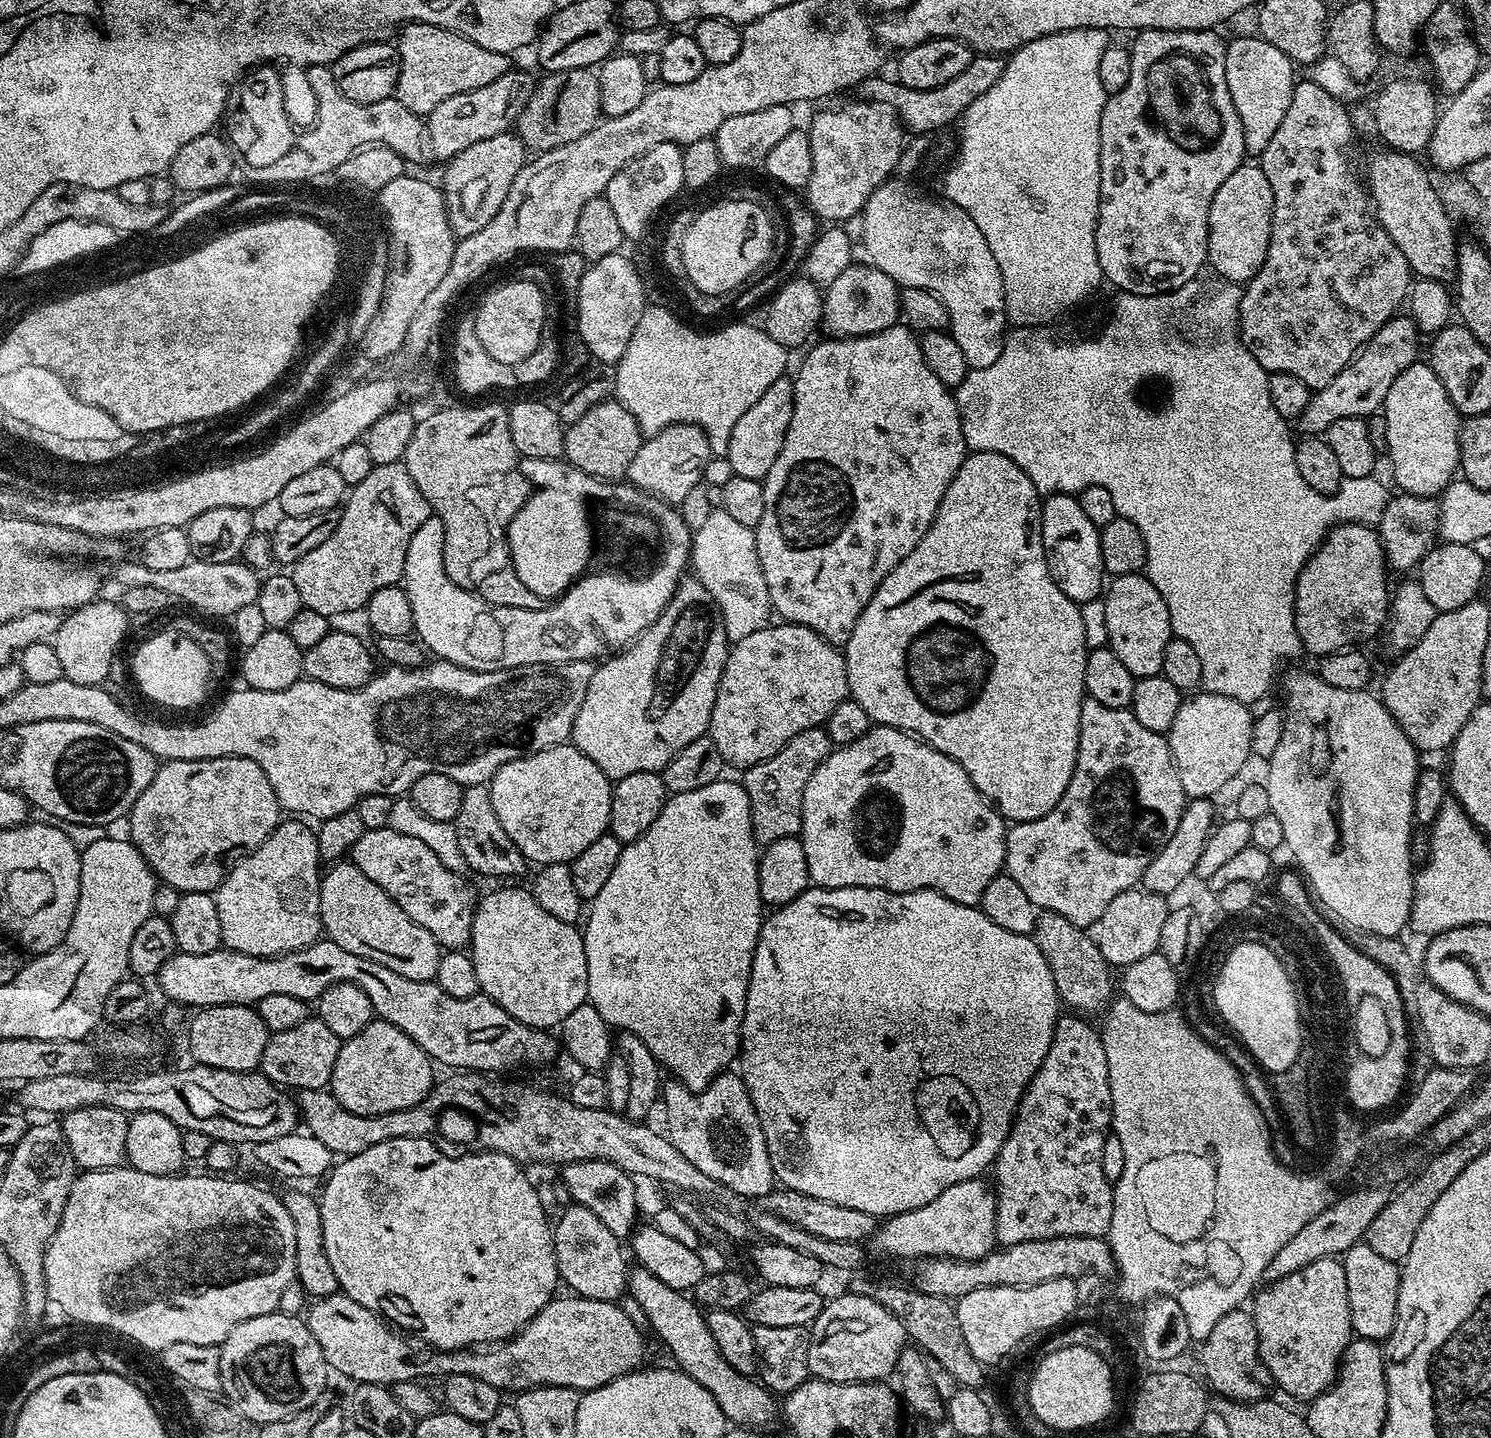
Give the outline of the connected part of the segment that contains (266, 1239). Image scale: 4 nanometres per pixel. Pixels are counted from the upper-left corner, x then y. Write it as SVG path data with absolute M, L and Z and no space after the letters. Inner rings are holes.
M121 1166L118 1168L103 1168L100 1172L81 1171L77 1175L72 1189L68 1195L66 1202L66 1210L62 1210L62 1218L58 1230L54 1234L54 1238L49 1242L48 1249L44 1251L44 1273L46 1274L46 1286L48 1287L48 1299L53 1305L56 1304L65 1312L69 1321L75 1322L77 1325L93 1324L96 1328L109 1328L112 1332L117 1332L120 1336L125 1336L128 1340L140 1344L144 1350L159 1350L166 1346L174 1346L174 1342L195 1342L198 1346L217 1346L223 1344L225 1338L230 1334L230 1330L234 1330L234 1326L238 1326L242 1322L246 1322L250 1318L258 1318L262 1314L270 1314L278 1309L278 1298L282 1298L282 1290L286 1290L286 1286L290 1286L290 1282L296 1278L296 1267L294 1266L294 1222L290 1218L290 1214L286 1210L283 1199L279 1195L275 1196L272 1192L267 1192L264 1188L255 1188L252 1184L247 1184L244 1180L232 1180L236 1178L221 1178L216 1174L203 1174L204 1176L184 1176L185 1174L177 1174L174 1176L159 1176L158 1174L142 1174L142 1170L131 1166Z

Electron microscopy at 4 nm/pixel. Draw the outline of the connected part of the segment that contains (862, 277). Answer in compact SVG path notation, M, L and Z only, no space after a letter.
M853 262L846 270L842 270L839 278L834 278L826 286L824 297L824 319L822 328L829 337L839 338L841 336L865 336L874 334L878 330L886 330L891 324L897 323L901 319L900 314L900 293L901 289L882 270L873 268L867 262Z

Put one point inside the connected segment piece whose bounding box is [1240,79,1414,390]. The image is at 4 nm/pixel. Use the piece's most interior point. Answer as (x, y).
(1332, 277)

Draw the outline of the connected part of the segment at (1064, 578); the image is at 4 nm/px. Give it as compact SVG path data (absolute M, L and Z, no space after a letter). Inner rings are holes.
M1057 492L1049 495L1040 505L1040 533L1042 534L1042 546L1046 554L1046 562L1058 590L1066 594L1074 603L1087 606L1091 600L1099 601L1106 588L1106 573L1102 562L1102 546L1100 545L1100 529L1086 518L1079 499L1067 492Z

